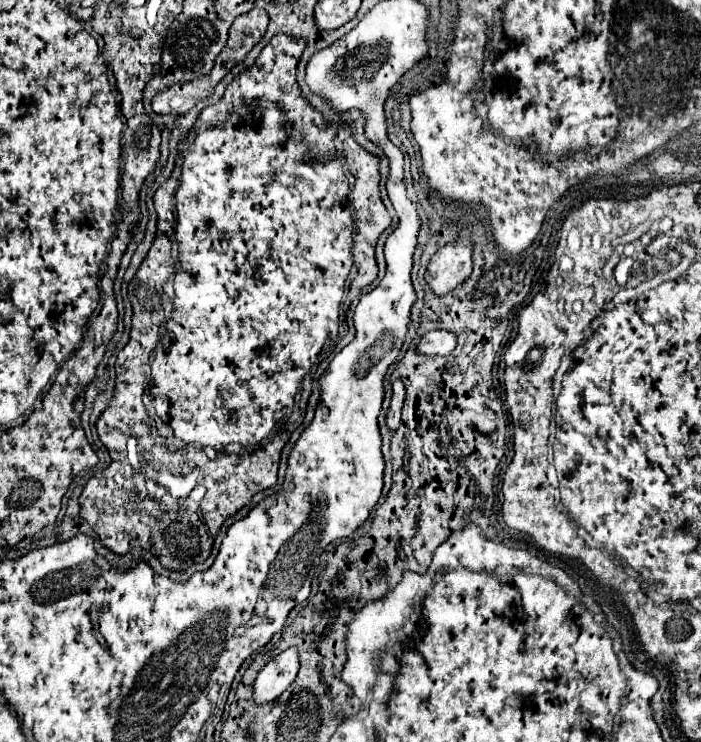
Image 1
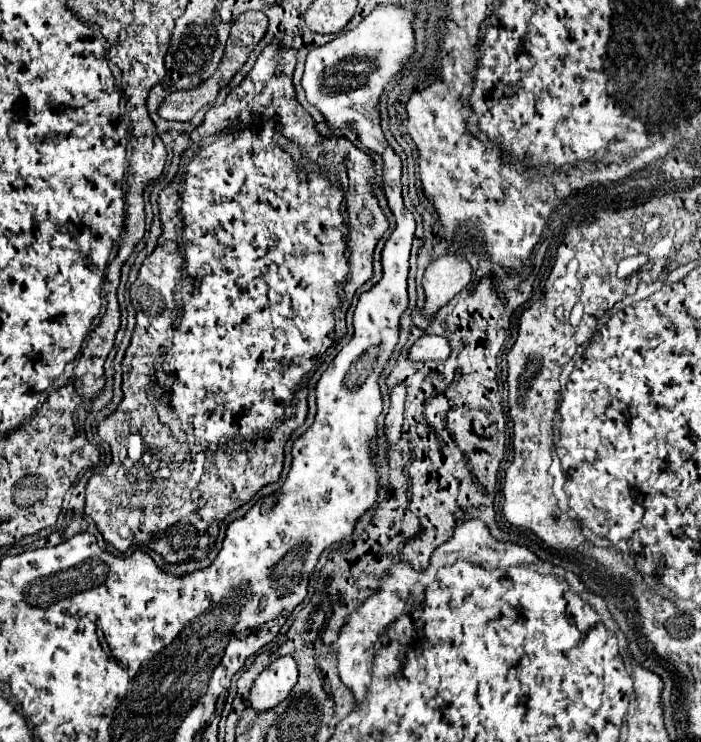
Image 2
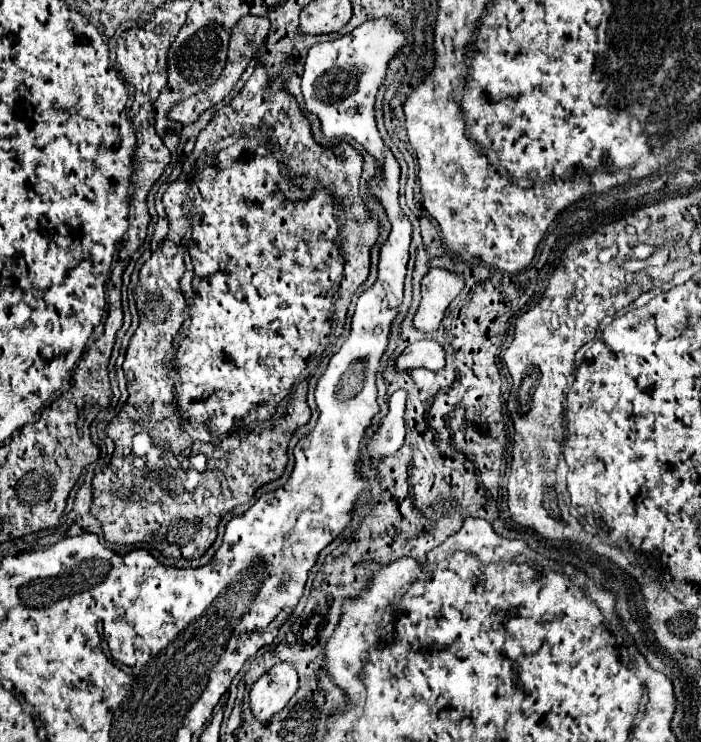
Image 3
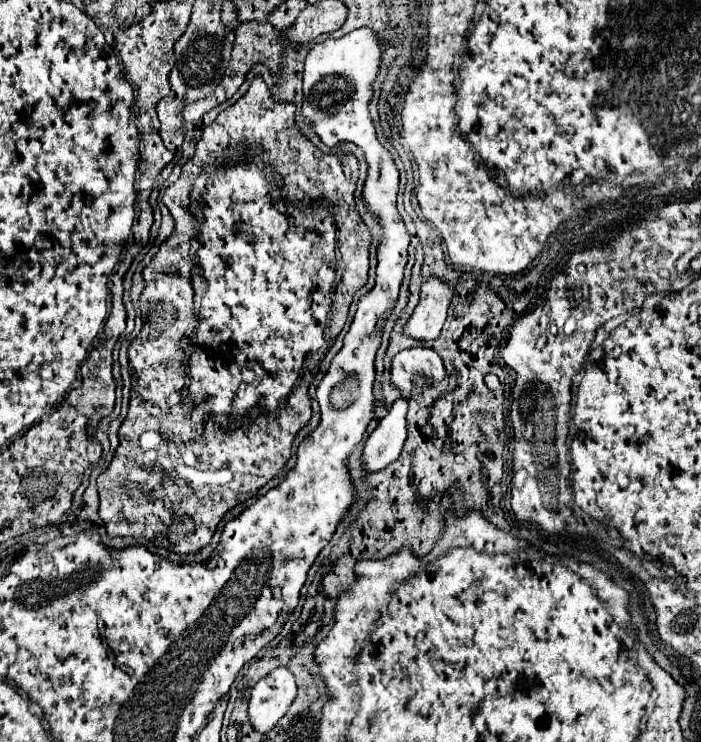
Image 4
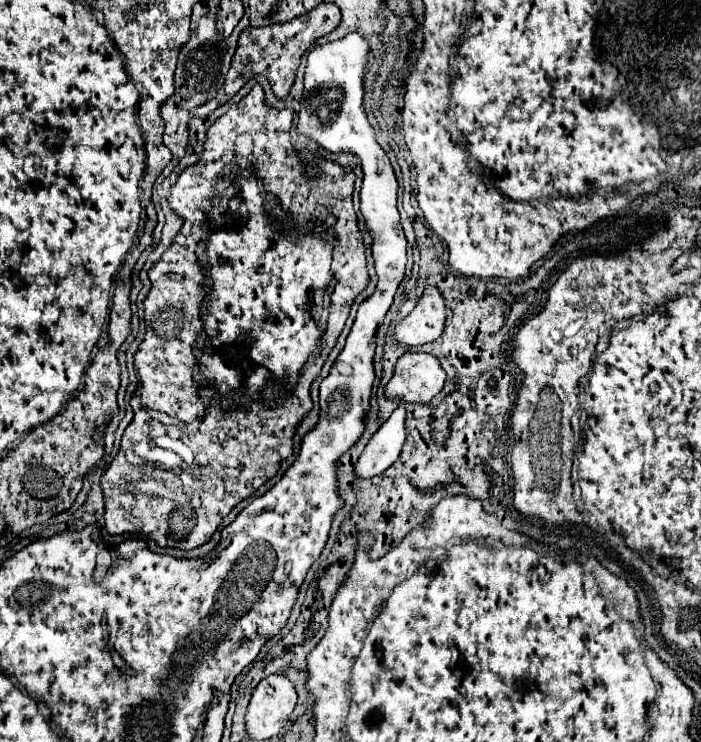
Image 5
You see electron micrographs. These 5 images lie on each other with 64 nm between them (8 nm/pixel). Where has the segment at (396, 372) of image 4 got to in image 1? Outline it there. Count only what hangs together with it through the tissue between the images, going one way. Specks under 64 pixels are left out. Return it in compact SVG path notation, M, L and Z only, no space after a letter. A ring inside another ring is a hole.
M432 330L424 334L418 344L418 352L428 356L446 356L454 348L456 348L456 336L448 330Z

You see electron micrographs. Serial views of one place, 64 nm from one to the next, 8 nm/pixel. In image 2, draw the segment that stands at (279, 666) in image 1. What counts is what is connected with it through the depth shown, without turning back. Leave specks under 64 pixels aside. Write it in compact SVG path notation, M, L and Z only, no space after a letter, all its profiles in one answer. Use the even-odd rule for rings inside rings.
M282 656L260 672L252 684L250 702L254 710L268 710L282 702L298 682L298 666L292 656Z

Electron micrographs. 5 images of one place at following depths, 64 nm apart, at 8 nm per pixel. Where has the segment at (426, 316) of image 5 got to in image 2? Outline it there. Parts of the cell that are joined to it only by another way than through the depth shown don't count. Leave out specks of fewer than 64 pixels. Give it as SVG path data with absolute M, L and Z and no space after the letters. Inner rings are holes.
M442 254L432 260L424 272L422 284L426 292L424 316L434 316L448 300L452 300L472 278L472 268L466 256Z

